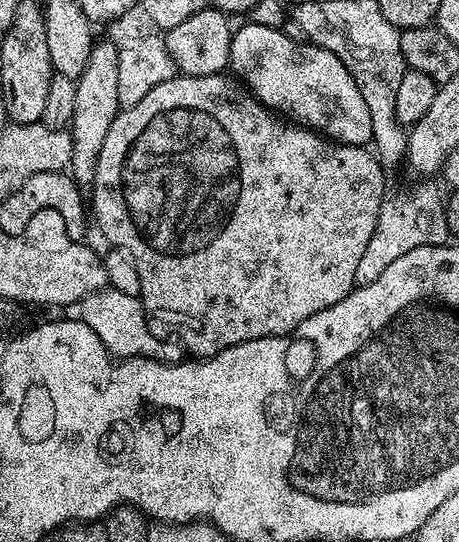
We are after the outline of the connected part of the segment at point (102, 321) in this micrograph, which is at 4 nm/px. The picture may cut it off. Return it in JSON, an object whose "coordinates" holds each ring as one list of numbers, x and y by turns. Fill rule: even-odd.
{"coordinates":[[109,288,97,290,65,307,64,314,72,320,88,324,88,328,92,328,96,336,100,336,104,348,119,359,151,358,171,364,183,361,182,343,177,338,161,338,148,328,148,320,139,296,128,296,125,292]]}

